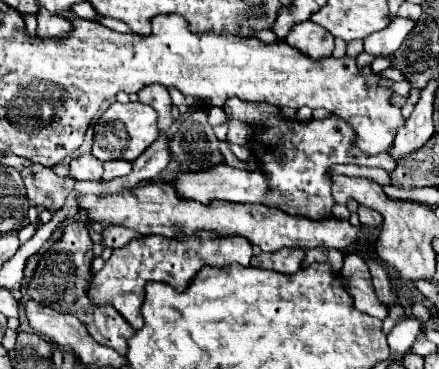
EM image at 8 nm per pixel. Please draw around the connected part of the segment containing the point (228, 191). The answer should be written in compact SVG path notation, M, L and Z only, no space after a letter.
M220 165L216 169L208 169L204 173L184 173L178 175L174 181L176 189L180 189L180 197L188 197L188 199L196 199L200 203L208 203L214 199L220 201L232 201L232 203L262 203L268 193L268 179L264 177L262 171L242 171L236 167L228 167L228 165Z

